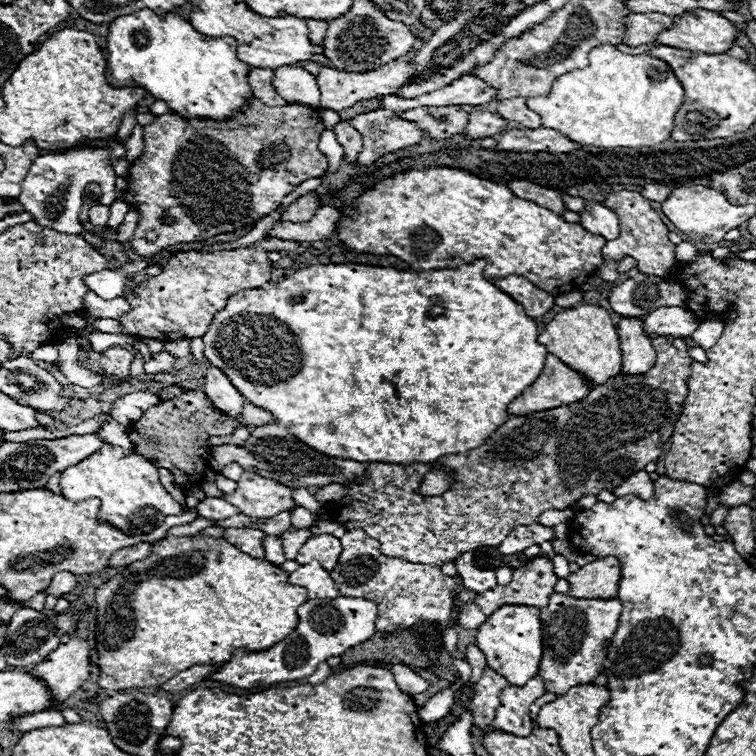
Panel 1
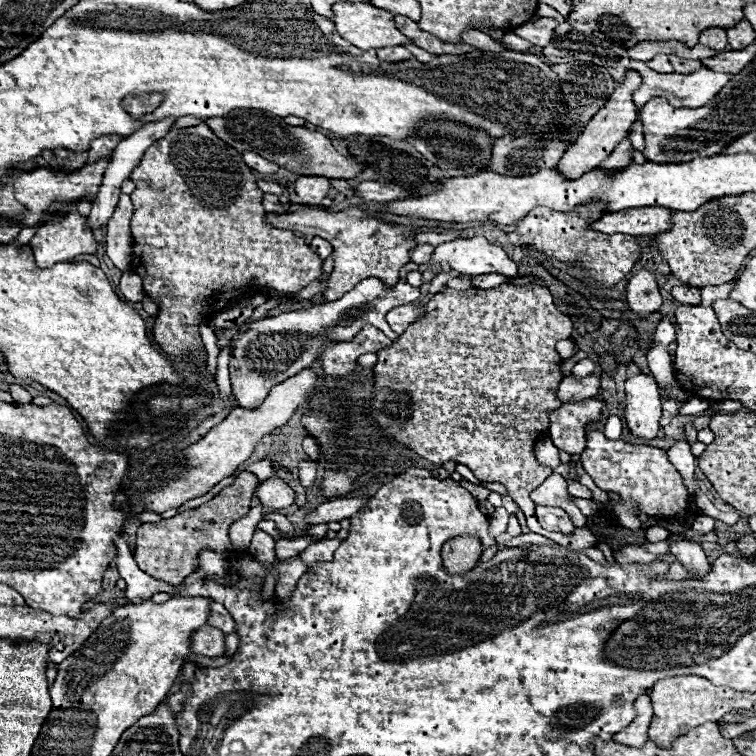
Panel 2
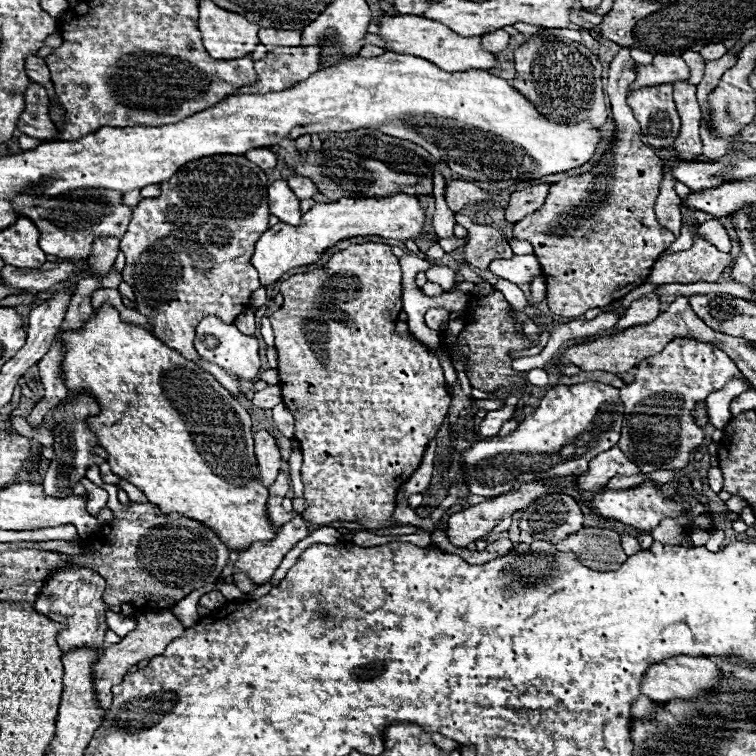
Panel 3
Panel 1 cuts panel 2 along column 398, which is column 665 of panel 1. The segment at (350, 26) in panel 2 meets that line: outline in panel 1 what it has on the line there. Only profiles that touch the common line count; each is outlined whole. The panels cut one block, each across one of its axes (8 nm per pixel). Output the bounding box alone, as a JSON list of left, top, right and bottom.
[656,10,736,54]

